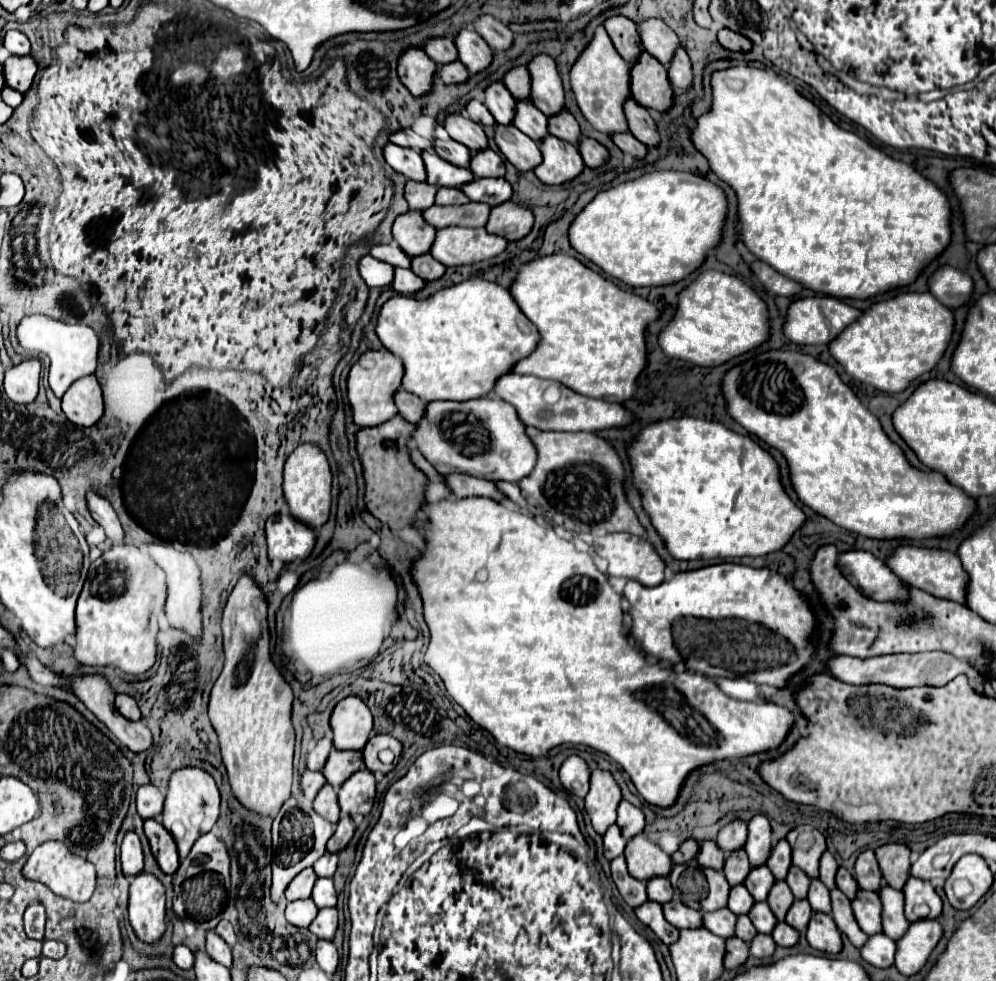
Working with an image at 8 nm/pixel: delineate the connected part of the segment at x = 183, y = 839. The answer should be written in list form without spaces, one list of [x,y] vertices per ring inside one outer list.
[[[186,767],[186,769],[178,769],[178,771],[172,773],[166,803],[164,803],[164,811],[162,811],[162,821],[164,821],[164,827],[172,833],[176,845],[178,845],[180,861],[186,859],[194,841],[202,833],[208,833],[212,829],[212,825],[218,819],[218,813],[220,813],[220,793],[218,793],[218,787],[216,787],[214,779],[206,771]]]

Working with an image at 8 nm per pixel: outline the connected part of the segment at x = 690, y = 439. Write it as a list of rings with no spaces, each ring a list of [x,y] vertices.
[[[692,417],[652,423],[630,443],[628,451],[644,507],[676,559],[762,557],[780,551],[806,523],[804,511],[788,497],[782,485],[778,461],[750,435],[734,433],[722,423]]]

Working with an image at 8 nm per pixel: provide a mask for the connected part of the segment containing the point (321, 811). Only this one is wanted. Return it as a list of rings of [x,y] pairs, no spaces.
[[[324,785],[320,789],[318,797],[314,799],[314,811],[318,815],[322,815],[330,823],[338,823],[340,821],[340,807],[338,807],[336,791],[332,789],[332,785]]]

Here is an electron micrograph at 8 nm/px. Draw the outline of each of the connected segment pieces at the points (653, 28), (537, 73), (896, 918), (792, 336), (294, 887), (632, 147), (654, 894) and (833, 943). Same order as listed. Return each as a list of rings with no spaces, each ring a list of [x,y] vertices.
[[[648,19],[638,25],[644,49],[656,57],[664,67],[670,65],[670,57],[674,57],[674,49],[680,47],[678,35],[662,21],[662,19]]]
[[[538,55],[530,61],[528,71],[532,75],[532,101],[546,115],[558,115],[564,109],[562,79],[556,71],[556,63],[548,55]]]
[[[882,887],[880,889],[880,899],[884,905],[882,911],[882,925],[884,925],[884,933],[898,941],[898,937],[902,937],[902,933],[906,933],[906,929],[910,927],[910,921],[904,915],[904,901],[902,901],[902,891],[890,889],[890,887]]]
[[[802,297],[792,303],[784,333],[790,341],[800,345],[828,345],[836,333],[842,333],[842,329],[846,329],[846,325],[850,325],[850,321],[856,321],[860,315],[860,309],[854,309],[834,297]]]
[[[312,867],[300,871],[300,873],[292,879],[292,883],[288,885],[288,889],[286,889],[286,899],[288,899],[288,901],[308,899],[310,893],[312,893],[312,887],[314,887],[314,883],[316,883],[316,879],[318,879],[318,877],[316,877],[316,873],[314,873]]]
[[[618,133],[618,135],[612,137],[612,141],[614,141],[624,153],[630,153],[630,155],[636,157],[636,159],[644,159],[646,153],[648,153],[646,145],[642,145],[642,143],[640,143],[634,135],[630,135],[630,133]]]
[[[654,877],[646,885],[648,885],[648,899],[650,901],[656,901],[656,903],[664,905],[664,903],[668,903],[672,899],[674,889],[672,889],[672,885],[670,885],[670,881],[666,877]]]
[[[814,913],[814,917],[810,919],[810,925],[808,925],[808,931],[806,931],[806,939],[808,939],[810,947],[830,953],[830,955],[836,955],[842,949],[840,931],[834,925],[834,919],[824,913]]]

